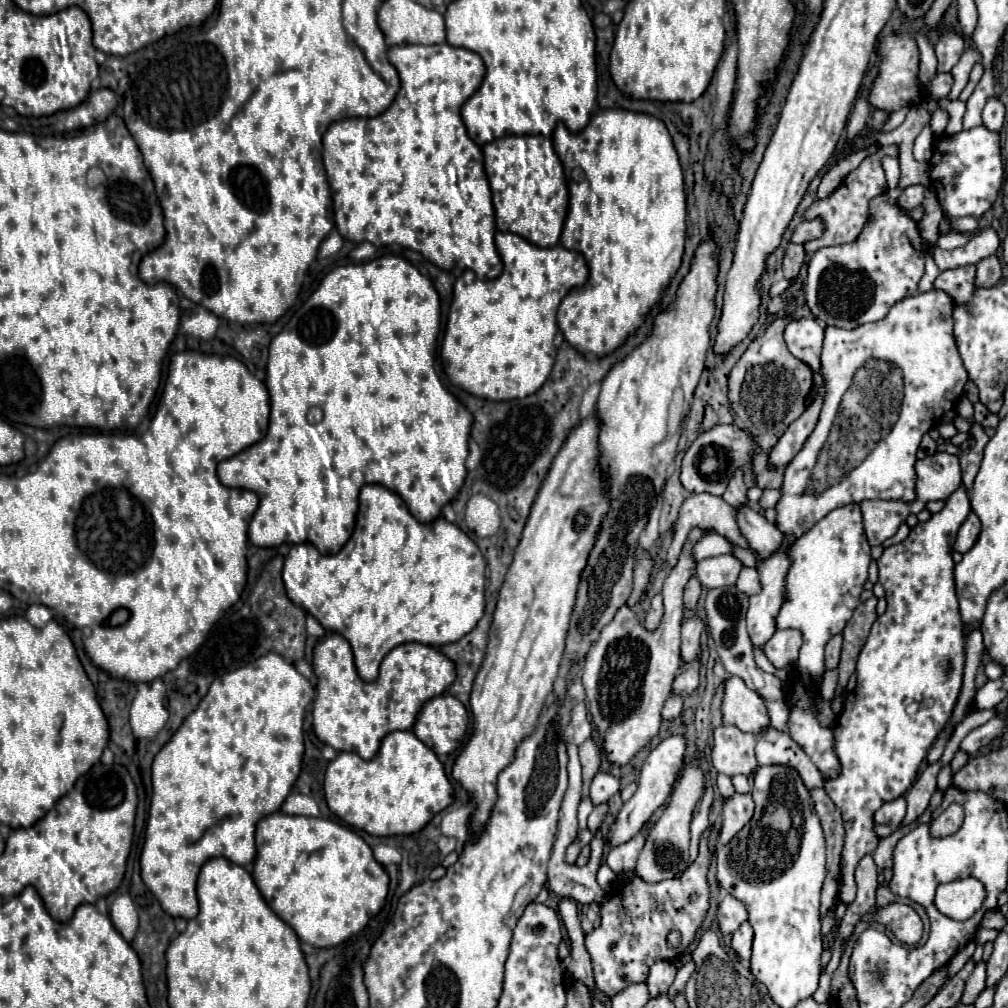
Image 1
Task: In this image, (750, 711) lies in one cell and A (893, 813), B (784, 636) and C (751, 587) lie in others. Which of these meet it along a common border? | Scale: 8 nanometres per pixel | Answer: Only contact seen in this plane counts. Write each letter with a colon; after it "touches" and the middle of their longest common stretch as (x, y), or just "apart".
A: apart
B: apart
C: apart

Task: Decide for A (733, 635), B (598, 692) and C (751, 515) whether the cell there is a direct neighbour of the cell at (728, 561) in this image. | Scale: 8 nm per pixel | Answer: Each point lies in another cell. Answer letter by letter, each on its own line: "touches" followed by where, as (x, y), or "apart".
A: touches (721, 586)
B: touches (694, 568)
C: apart

